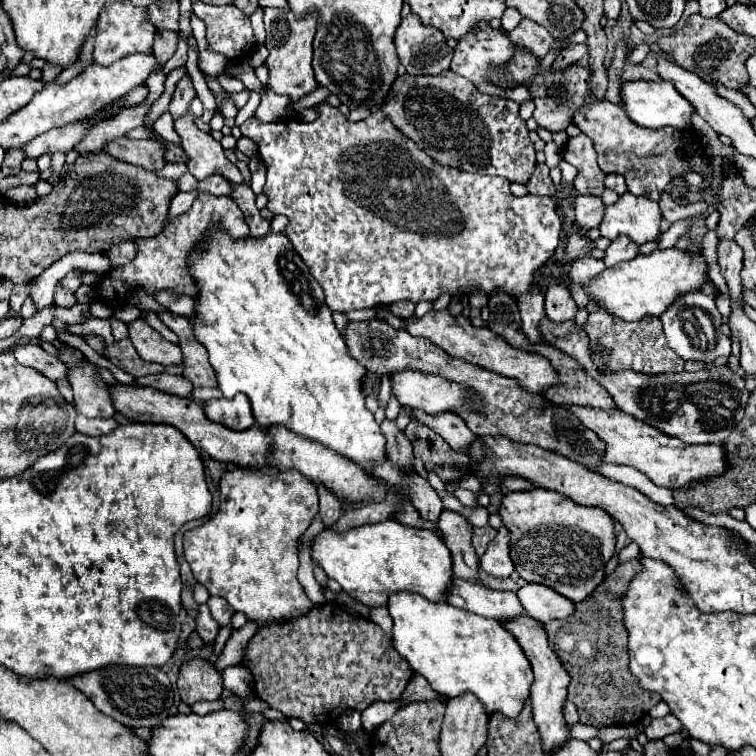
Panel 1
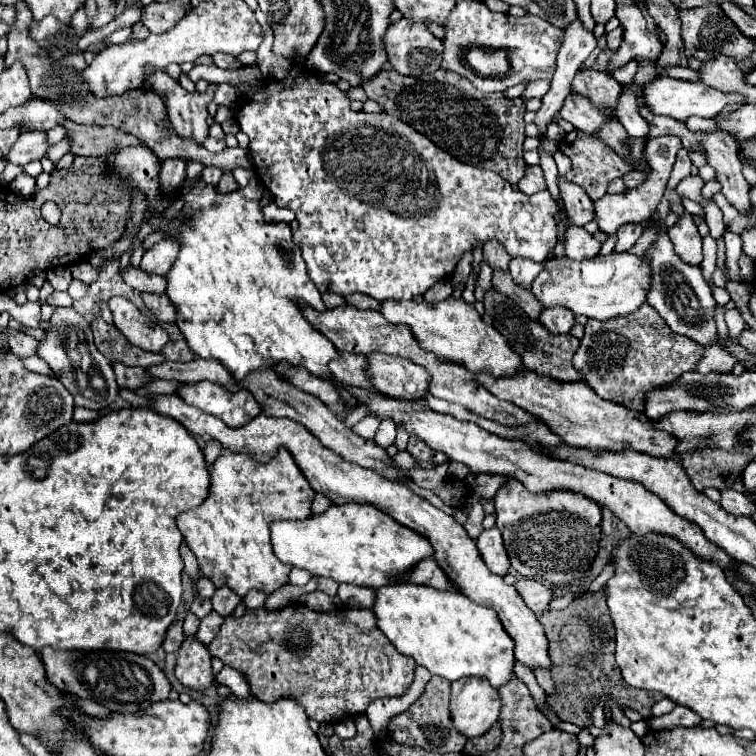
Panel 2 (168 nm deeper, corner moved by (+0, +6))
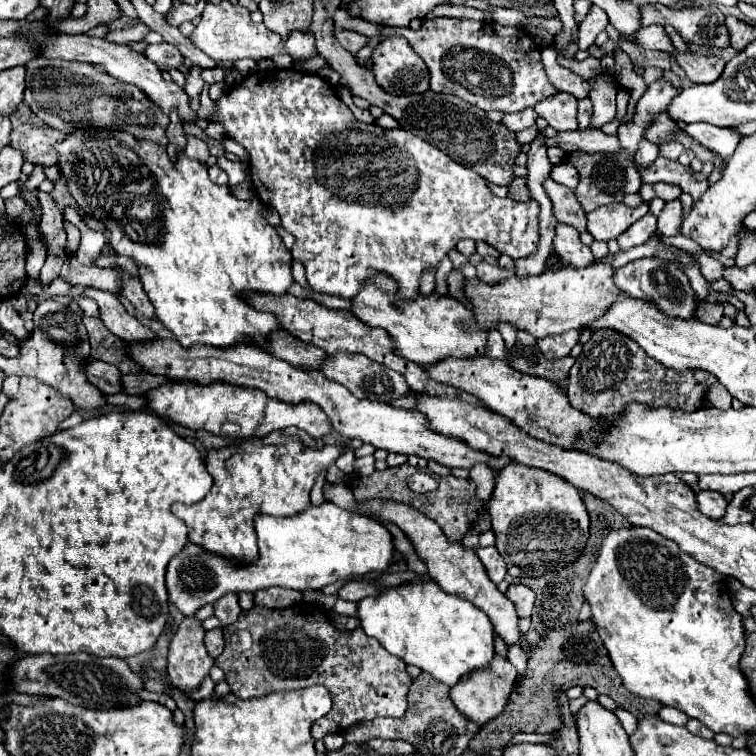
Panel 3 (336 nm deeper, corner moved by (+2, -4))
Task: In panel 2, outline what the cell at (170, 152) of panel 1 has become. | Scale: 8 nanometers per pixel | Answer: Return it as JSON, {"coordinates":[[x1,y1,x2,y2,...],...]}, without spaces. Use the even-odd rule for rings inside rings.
{"coordinates":[[20,1,16,5,16,23,14,29,8,33,8,53,6,53,6,63,14,63,14,61,22,61,26,71,28,71,28,79,30,79,30,89,32,95,36,99,44,99,50,101,58,107,58,111,76,123,84,123,84,125,100,125,100,127,116,127,124,133,132,133,134,137,138,137,142,143,146,143,162,161,170,159,170,157,182,157,182,159,194,159,194,161,202,161,204,165,218,165,224,171,232,171,236,167,250,167,250,157,248,151,236,147,236,149,224,149,220,153,210,153,206,151,202,145,194,143,194,141,182,141,182,137,178,137,166,117,166,107,162,103,162,99,154,93,146,93,142,89,130,89,124,95,114,95,114,97,94,97,82,77,82,73,76,67,68,67,58,63,58,59,50,59,48,51,38,45,34,39,30,39,28,35,28,27,32,23,32,13,28,9,26,1]]}

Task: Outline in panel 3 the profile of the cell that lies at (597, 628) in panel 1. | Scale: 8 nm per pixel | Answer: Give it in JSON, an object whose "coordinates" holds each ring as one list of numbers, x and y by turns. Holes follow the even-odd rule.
{"coordinates":[[592,619,584,623,574,623,568,627,560,627,560,631,548,631,544,639,534,647,530,659,528,659,528,679,520,679,520,687,512,691,508,705,504,711,486,723,470,743,470,749,478,755,488,755,488,749,502,749,514,733,552,733,560,729,560,713,556,711,556,695,560,691,568,691,574,685,582,687,594,687,598,693,612,697,618,707,630,711,634,717,644,719,648,715,656,715,662,707,660,701,654,699,638,699,628,689,622,687,622,679,612,667,612,661,608,657,608,649,604,647,596,623]]}

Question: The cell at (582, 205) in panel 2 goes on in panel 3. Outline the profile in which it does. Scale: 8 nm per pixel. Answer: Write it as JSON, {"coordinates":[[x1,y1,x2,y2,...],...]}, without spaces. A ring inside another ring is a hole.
{"coordinates":[[548,179,544,183,544,189,554,205,554,215,560,223,576,227,580,233,586,231,586,211,580,207,580,203,574,197,574,191,568,187,560,187,556,181]]}

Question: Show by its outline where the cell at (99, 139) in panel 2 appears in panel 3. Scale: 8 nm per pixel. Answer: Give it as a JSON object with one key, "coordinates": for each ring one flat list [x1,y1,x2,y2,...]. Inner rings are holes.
{"coordinates":[[22,103,10,117,12,121,12,145,18,147,26,161,36,165,58,165,60,153,56,151,56,145,64,141,62,131,56,131,48,127,40,117,32,115,26,103]]}

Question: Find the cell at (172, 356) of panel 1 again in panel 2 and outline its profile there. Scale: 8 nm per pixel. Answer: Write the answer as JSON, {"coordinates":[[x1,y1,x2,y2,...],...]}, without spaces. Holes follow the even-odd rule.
{"coordinates":[[112,297,108,305,114,315,114,325,132,345,158,353,168,343,168,333,158,323,152,323,144,313,140,313,140,309,128,299]]}

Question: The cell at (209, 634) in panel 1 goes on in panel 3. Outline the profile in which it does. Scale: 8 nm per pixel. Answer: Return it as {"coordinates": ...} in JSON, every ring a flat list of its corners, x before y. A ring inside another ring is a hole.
{"coordinates":[[210,629,206,631,206,637,204,637,204,643,206,643,206,651,210,657,216,659,216,655,222,653,224,649,224,639,222,639,222,629]]}

